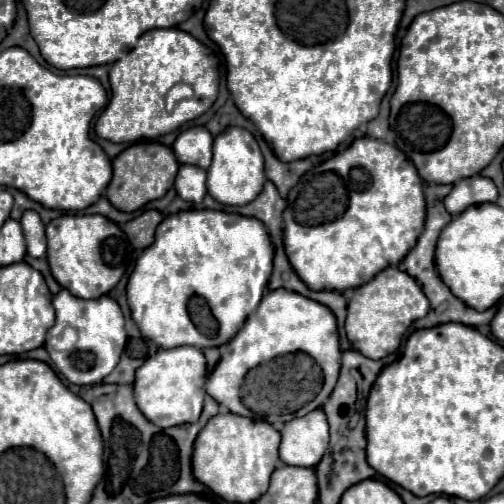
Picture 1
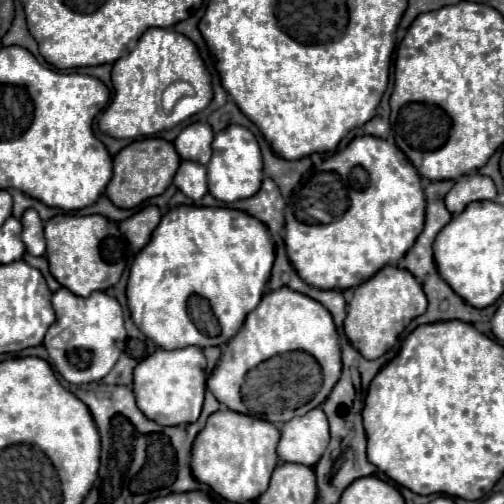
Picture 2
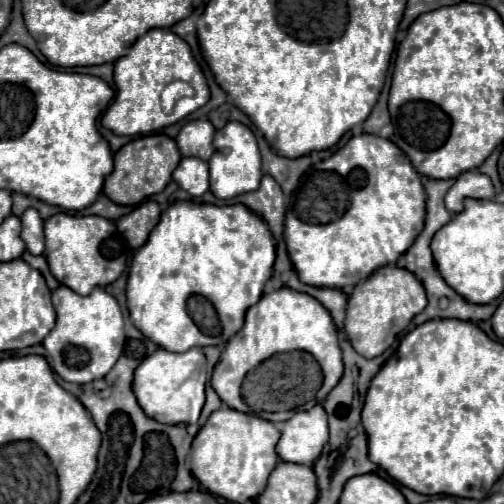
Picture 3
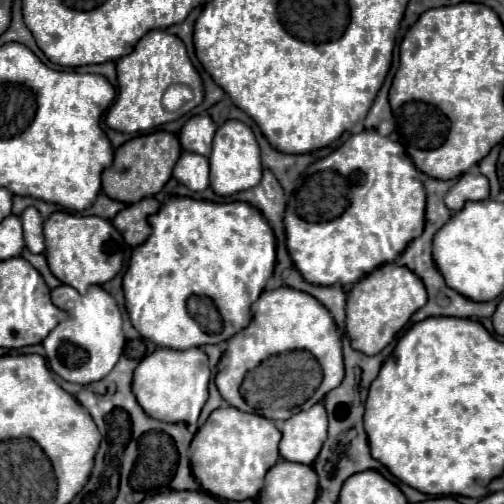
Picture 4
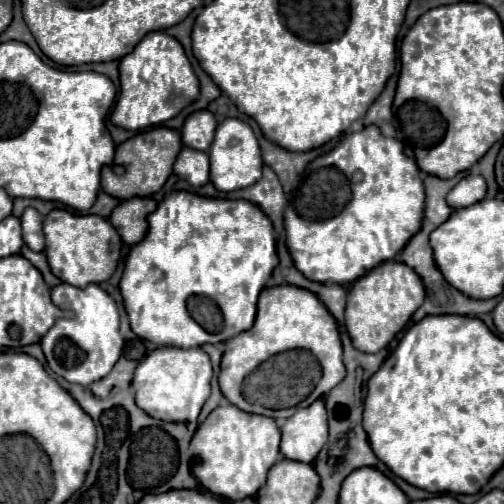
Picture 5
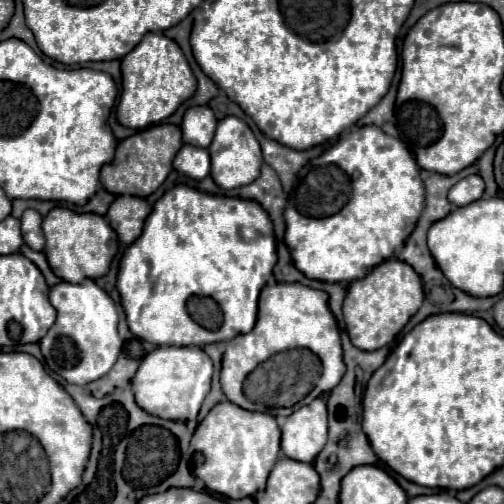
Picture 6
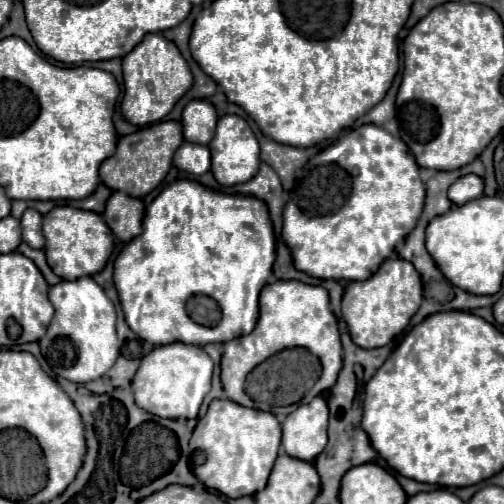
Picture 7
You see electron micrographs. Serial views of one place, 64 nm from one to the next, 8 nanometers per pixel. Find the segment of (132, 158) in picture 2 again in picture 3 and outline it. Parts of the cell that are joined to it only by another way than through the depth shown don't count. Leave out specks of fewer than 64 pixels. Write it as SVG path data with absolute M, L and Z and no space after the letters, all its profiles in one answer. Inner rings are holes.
M150 134L136 138L114 154L114 170L104 182L104 194L116 204L136 206L166 188L180 158L182 156L176 142L164 134Z

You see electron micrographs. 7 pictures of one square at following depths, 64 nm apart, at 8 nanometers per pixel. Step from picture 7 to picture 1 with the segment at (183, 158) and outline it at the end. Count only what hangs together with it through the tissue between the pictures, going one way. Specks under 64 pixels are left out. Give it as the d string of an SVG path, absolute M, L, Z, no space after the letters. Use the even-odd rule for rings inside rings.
M180 166L176 176L176 192L182 200L200 204L206 196L206 170L198 166Z

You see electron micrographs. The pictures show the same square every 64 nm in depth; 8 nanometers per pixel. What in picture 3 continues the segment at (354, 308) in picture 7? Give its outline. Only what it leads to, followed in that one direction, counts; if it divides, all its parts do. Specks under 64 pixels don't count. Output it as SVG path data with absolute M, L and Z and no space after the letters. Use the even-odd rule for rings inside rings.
M382 266L368 280L354 286L348 298L344 330L358 354L362 354L364 358L376 358L394 344L396 336L424 308L426 308L426 292L424 286L416 280L416 276L398 266Z

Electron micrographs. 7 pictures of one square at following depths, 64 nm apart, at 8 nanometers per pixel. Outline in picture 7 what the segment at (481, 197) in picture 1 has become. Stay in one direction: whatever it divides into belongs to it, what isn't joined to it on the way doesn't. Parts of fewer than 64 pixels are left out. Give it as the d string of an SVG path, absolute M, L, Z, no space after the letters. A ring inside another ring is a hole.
M468 174L468 176L462 176L458 178L452 188L448 190L448 198L454 202L454 204L466 204L468 200L474 200L474 198L480 198L484 192L484 182L480 176L476 174Z

